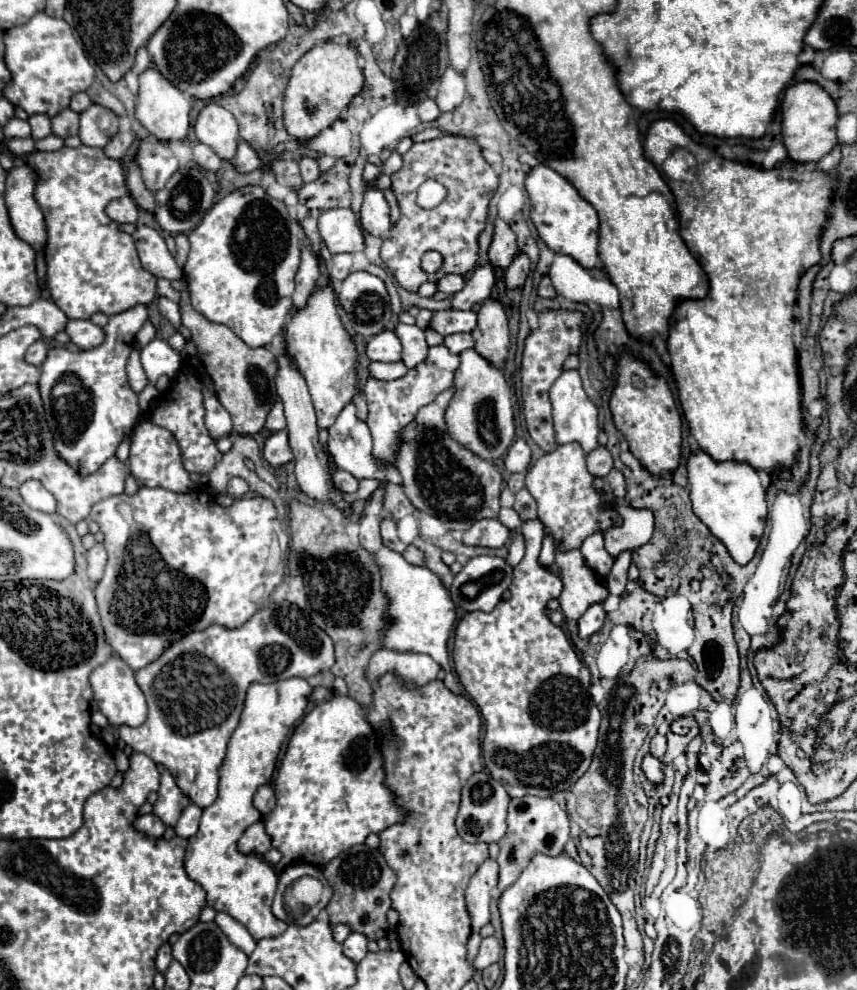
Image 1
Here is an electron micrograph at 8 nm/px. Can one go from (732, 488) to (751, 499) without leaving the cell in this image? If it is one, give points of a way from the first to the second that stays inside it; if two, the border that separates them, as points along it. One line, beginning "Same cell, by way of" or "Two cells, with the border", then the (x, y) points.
Same cell, by way of (749, 501)

